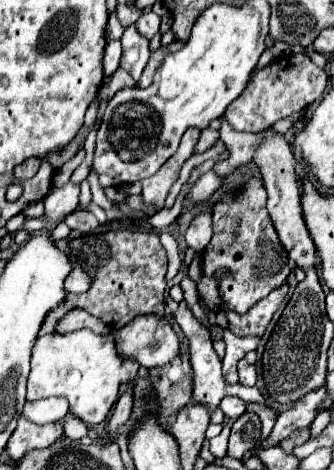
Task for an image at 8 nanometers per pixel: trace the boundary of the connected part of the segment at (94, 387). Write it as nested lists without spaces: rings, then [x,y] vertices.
[[[89,329],[73,333],[53,333],[37,339],[33,347],[31,373],[27,383],[27,401],[37,401],[53,395],[69,399],[69,411],[89,425],[99,425],[107,419],[121,383],[137,379],[139,365],[119,359],[111,335],[97,335]]]

